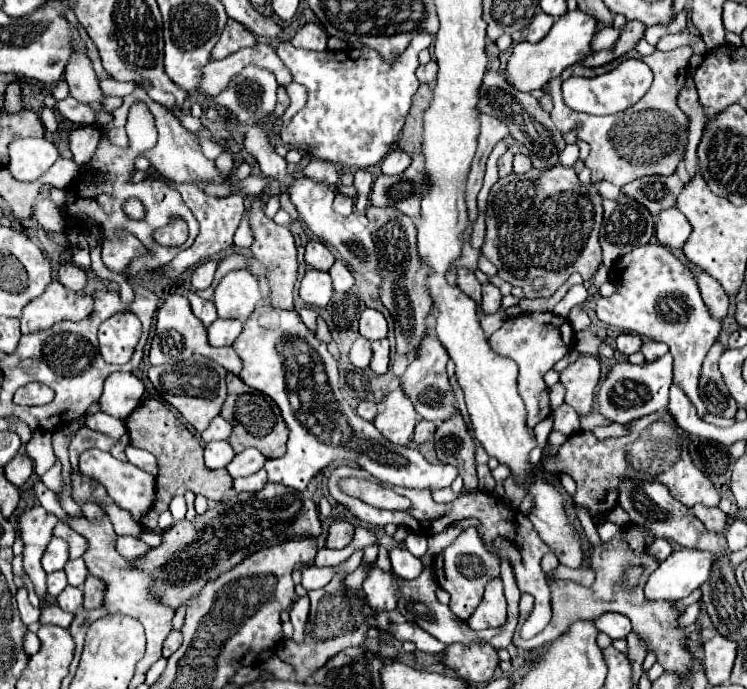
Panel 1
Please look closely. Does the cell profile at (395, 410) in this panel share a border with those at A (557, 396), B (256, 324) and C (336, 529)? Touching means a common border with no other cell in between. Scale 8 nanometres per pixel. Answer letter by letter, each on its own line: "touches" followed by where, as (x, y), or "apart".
A: apart
B: touches (386, 438)
C: apart

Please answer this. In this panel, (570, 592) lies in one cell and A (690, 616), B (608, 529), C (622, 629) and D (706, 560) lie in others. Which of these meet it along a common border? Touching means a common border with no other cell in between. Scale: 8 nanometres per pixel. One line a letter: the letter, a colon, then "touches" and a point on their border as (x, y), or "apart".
A: touches (679, 627)
B: touches (615, 536)
C: touches (621, 614)
D: touches (644, 586)

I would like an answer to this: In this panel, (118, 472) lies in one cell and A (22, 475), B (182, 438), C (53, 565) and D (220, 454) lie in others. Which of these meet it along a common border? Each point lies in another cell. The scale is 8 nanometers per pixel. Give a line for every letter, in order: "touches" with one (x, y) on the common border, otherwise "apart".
A: apart
B: touches (153, 500)
C: apart
D: apart

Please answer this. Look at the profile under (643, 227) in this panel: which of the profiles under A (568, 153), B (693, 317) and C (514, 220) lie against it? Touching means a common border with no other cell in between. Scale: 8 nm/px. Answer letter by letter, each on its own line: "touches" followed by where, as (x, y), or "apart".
A: apart
B: touches (629, 252)
C: touches (599, 232)

